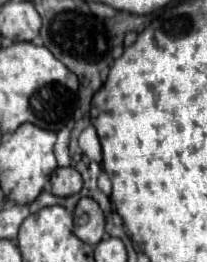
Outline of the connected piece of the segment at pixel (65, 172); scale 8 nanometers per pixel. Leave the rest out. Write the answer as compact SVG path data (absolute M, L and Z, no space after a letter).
M57 167L57 171L51 175L51 191L57 197L75 195L81 191L81 187L83 179L73 167Z

